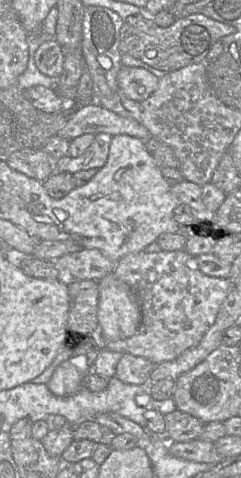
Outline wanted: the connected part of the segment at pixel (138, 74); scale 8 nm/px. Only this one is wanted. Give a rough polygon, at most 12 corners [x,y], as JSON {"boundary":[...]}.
{"boundary":[[121,66],[117,81],[128,99],[144,101],[159,79]]}

